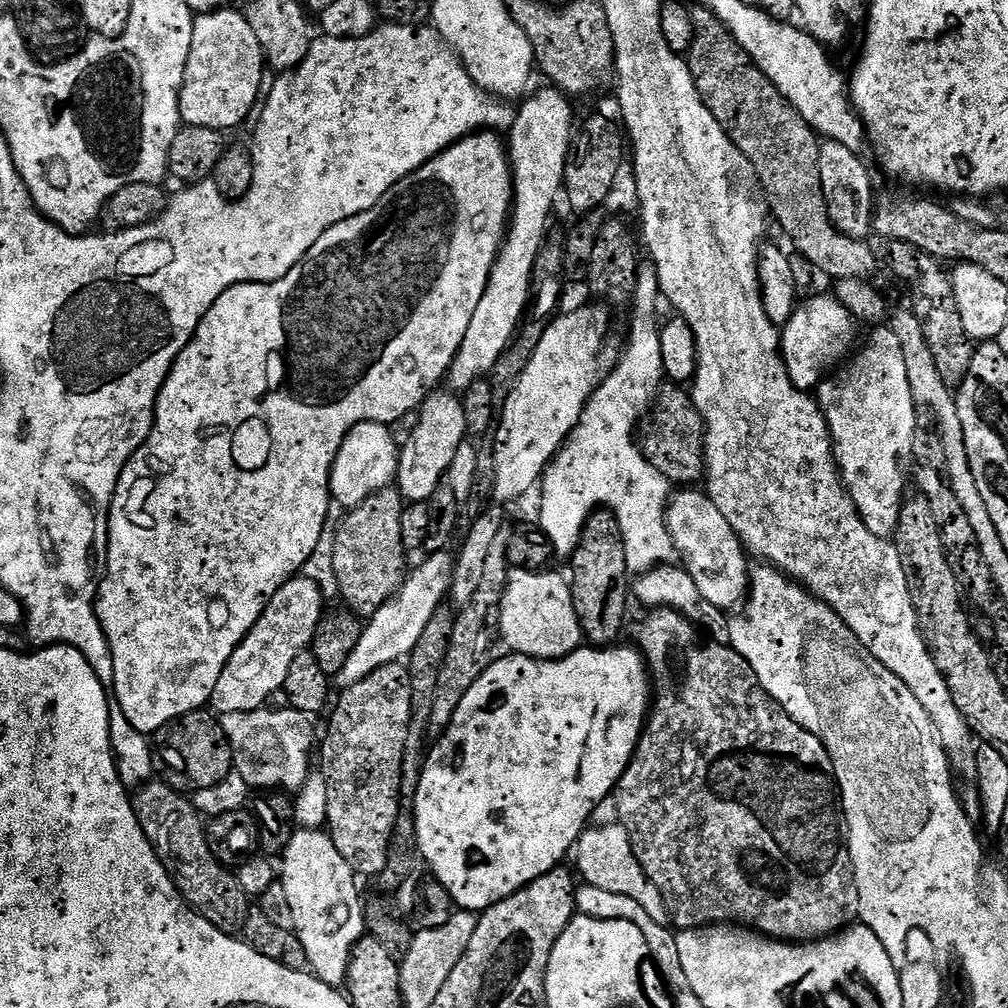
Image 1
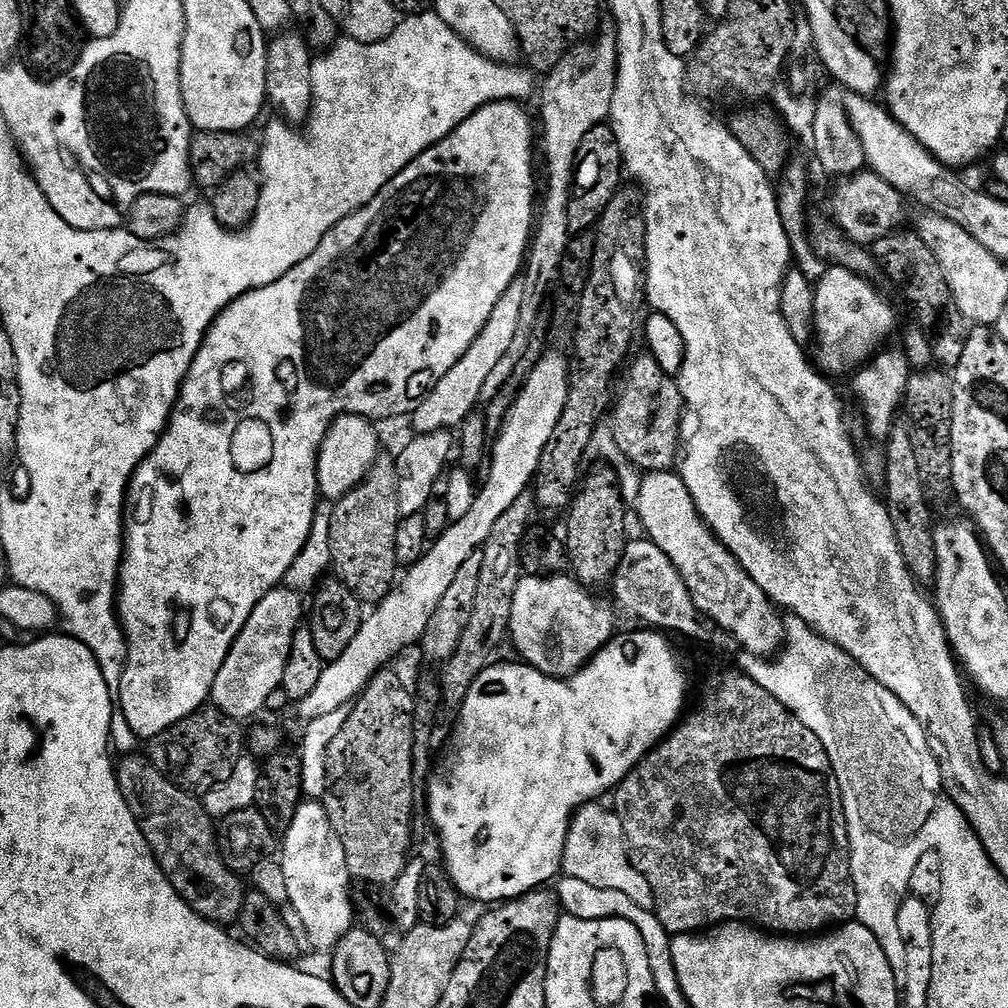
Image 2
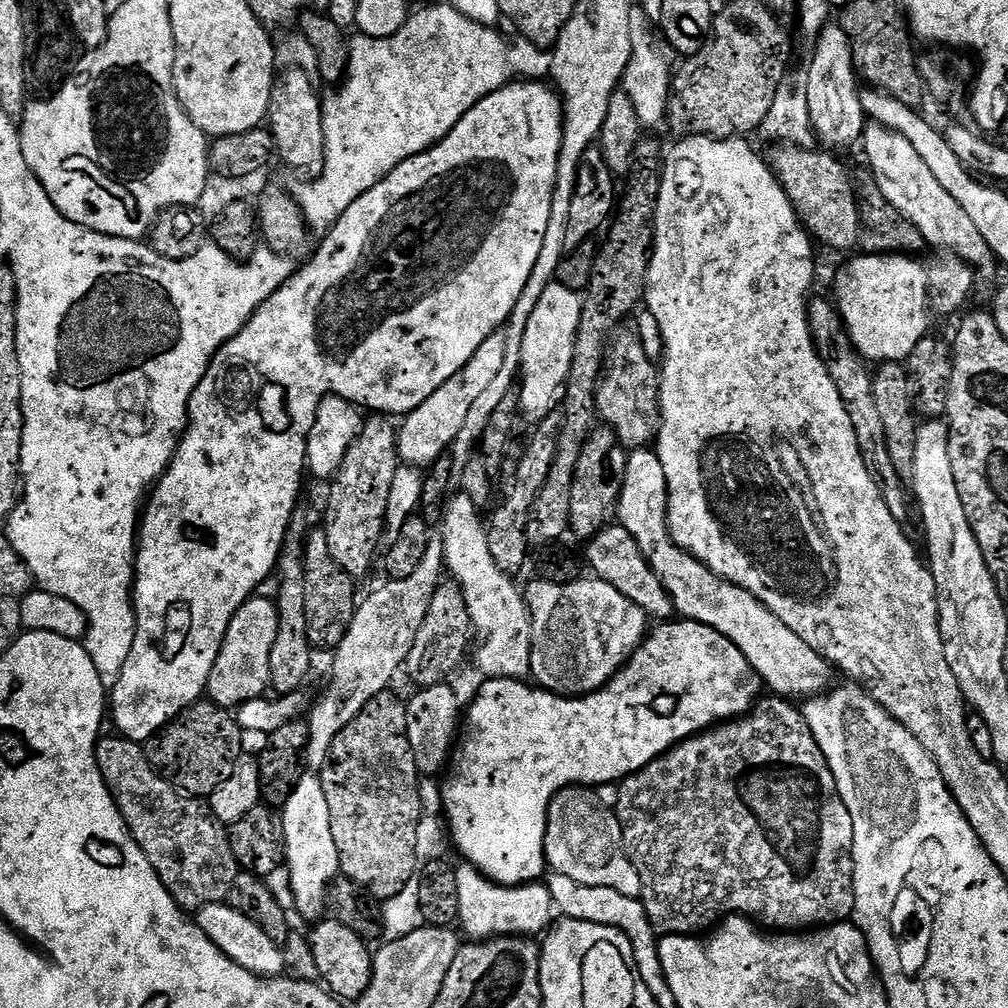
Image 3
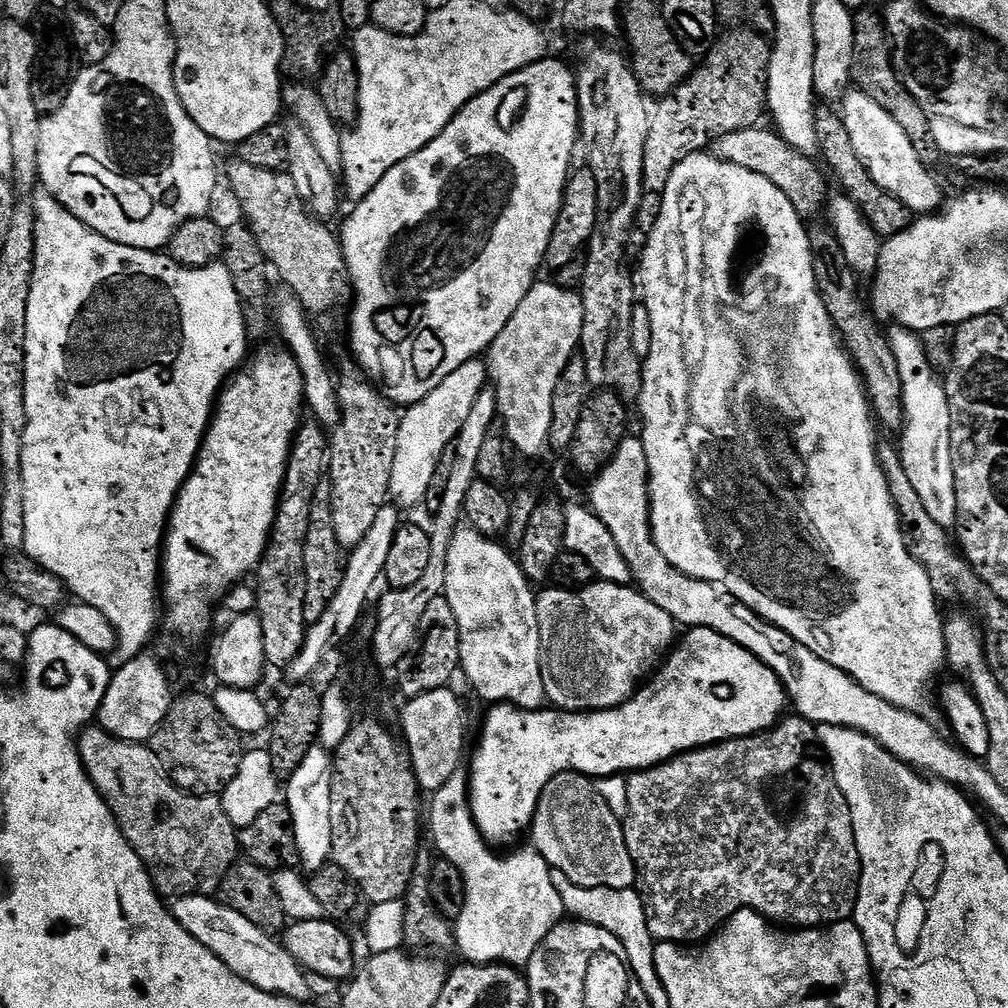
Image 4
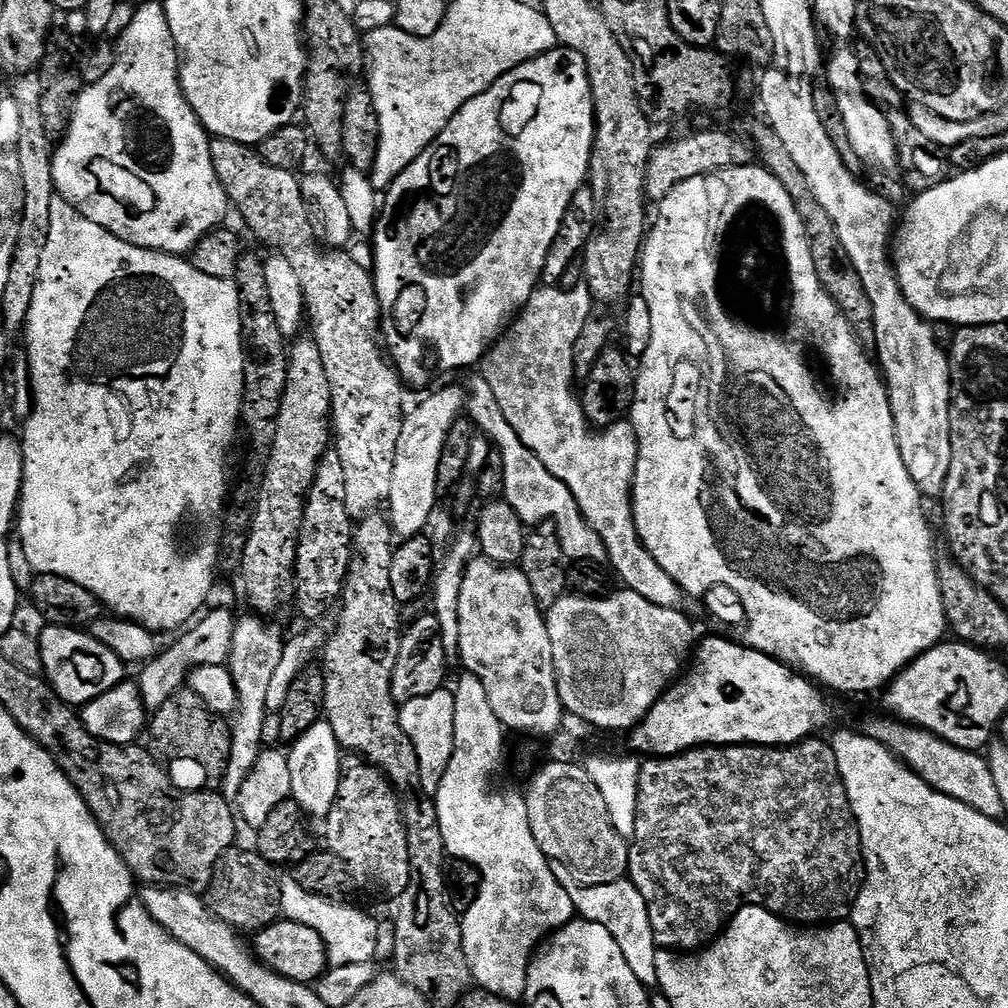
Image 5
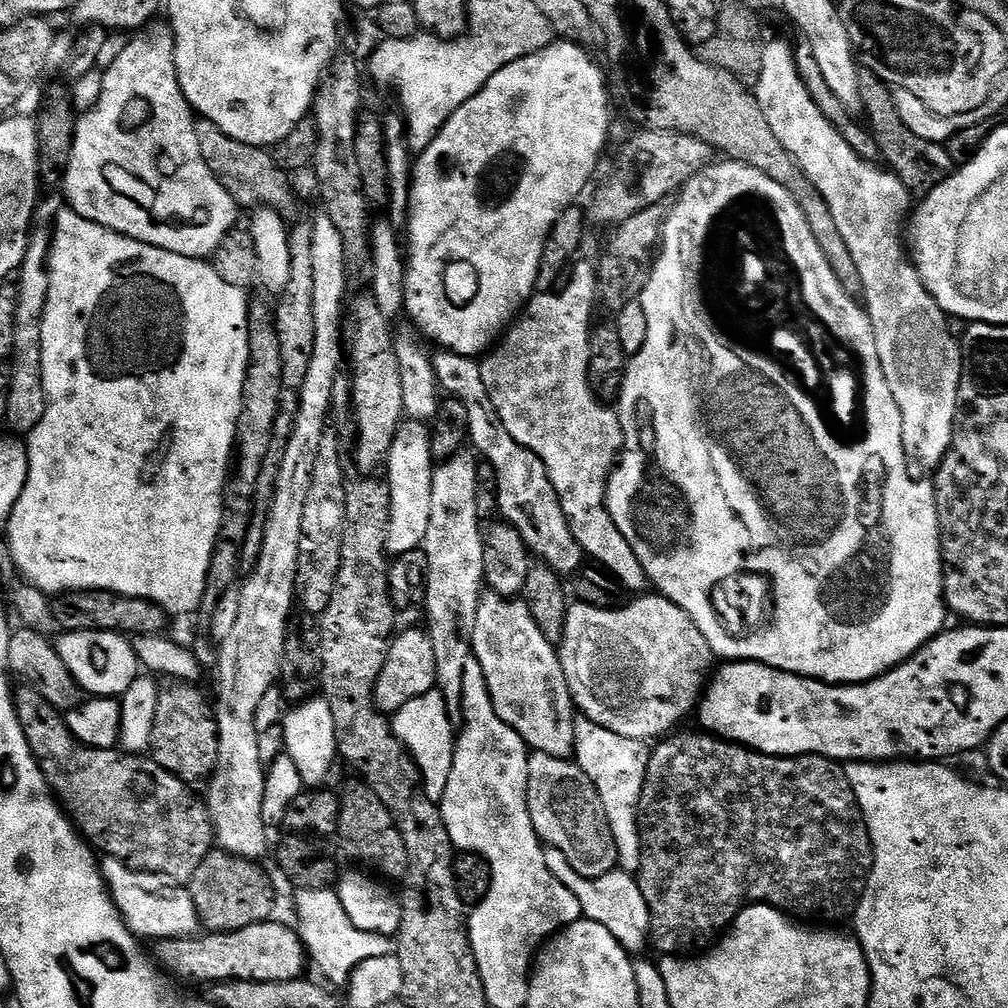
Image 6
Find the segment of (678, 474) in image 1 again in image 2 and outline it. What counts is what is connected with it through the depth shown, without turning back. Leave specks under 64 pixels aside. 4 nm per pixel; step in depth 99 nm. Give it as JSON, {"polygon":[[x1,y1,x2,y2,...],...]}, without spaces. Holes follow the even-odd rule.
{"polygon":[[641,354,636,361,631,361,630,367,627,369,628,381,624,384,624,389,619,389,618,395,615,397,614,403,610,408,610,427,612,429,612,437,618,446,621,457,633,468,641,473,649,472,666,472,675,469,678,464,678,457,682,452,680,443,680,422,684,418,684,399,680,393,680,385,677,377,667,376,662,370,662,366,658,366,658,362,654,362,654,358,647,354]]}

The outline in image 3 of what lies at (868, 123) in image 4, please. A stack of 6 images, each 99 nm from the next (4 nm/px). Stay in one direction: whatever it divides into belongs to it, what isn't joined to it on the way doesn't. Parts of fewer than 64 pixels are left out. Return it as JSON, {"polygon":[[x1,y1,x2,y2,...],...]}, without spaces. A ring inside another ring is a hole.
{"polygon":[[872,122,865,127,862,137,862,149,868,155,867,167,872,177,878,182,878,190,886,194,886,202,894,206,922,234,925,245,931,248,945,248,952,252,953,257,959,258,964,264,973,269,988,268,994,264,994,257,986,238,978,234,978,226,974,226,973,220,966,215,966,210,946,194,946,190,934,178,934,173,922,162,922,157,902,134,892,132,883,125]]}

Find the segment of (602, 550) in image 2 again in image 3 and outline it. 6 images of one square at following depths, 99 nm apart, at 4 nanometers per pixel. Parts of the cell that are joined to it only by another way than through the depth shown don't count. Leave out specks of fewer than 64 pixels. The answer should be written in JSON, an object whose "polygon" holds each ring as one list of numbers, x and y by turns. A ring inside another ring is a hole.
{"polygon":[[597,426,586,446,582,446,578,467,574,469,574,491,570,494,570,532,581,542,591,540,617,519,628,469,628,454,629,449,621,444,618,434,614,434,614,430,607,426]]}

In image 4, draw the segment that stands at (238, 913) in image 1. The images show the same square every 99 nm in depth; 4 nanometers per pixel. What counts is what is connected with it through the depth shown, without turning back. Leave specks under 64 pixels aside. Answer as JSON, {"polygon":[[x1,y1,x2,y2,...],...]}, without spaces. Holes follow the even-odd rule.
{"polygon":[[105,728,83,729,78,747,90,782,114,814,126,842,142,858,161,897,215,897,242,852,238,830,226,818,219,795,198,796,177,788,147,743,120,740]]}

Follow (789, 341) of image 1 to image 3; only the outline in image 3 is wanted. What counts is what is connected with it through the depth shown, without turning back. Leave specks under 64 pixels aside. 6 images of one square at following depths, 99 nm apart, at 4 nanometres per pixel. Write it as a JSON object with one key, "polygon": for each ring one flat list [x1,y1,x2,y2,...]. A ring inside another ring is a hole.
{"polygon":[[908,254,859,255,848,258,853,260,837,270,831,295,852,347,876,366,907,361,919,340,929,335,932,312,948,316,958,311,972,292,973,269,956,258,949,259,949,264,923,264]]}

